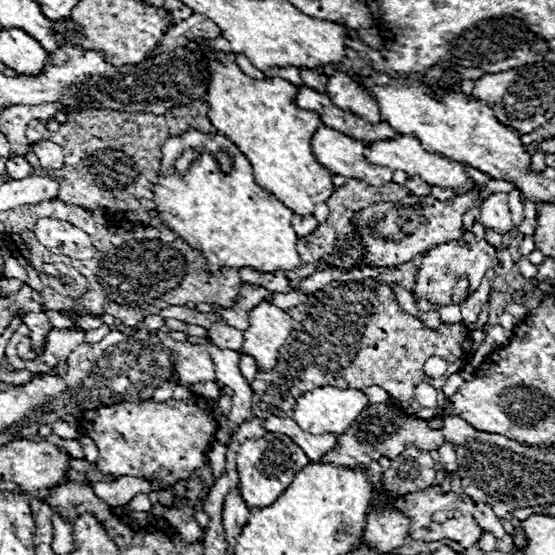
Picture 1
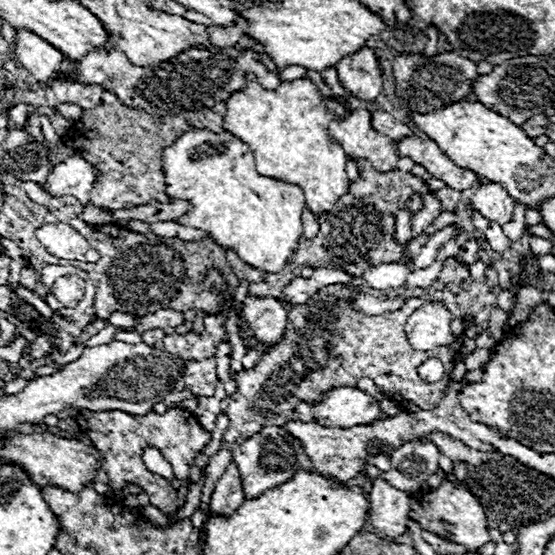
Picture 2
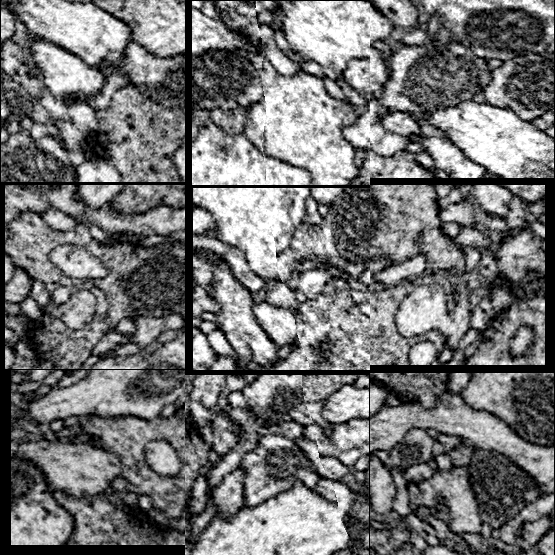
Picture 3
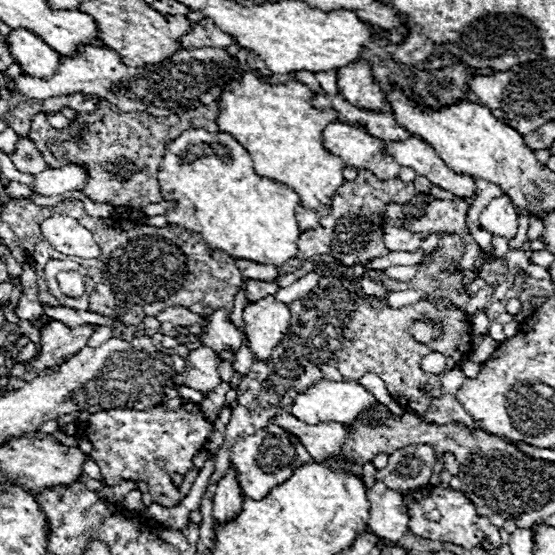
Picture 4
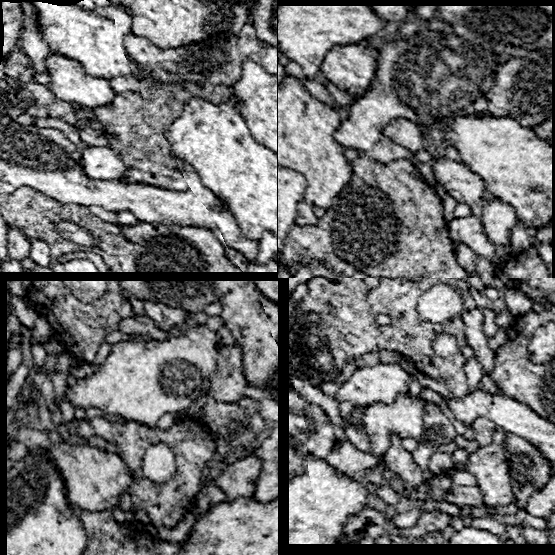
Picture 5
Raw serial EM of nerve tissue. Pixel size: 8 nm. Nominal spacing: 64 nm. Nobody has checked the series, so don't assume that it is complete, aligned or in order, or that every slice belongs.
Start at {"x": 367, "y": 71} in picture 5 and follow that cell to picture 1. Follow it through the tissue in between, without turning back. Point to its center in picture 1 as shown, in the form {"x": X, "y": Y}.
{"x": 344, "y": 88}

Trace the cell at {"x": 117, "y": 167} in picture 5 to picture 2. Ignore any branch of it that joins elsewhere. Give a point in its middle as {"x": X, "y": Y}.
{"x": 75, "y": 177}

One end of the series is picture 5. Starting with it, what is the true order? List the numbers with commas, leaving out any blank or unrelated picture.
5, 3, 2, 4, 1

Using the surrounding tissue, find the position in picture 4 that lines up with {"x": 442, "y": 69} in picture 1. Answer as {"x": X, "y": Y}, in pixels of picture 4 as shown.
{"x": 440, "y": 68}

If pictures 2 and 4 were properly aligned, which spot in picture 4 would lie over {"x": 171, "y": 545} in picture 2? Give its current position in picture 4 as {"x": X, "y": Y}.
{"x": 173, "y": 540}

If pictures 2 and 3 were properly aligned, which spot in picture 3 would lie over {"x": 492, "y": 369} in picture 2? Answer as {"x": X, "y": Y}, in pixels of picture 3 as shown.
{"x": 484, "y": 347}

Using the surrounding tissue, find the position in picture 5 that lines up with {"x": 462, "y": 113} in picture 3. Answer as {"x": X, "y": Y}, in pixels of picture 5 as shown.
{"x": 457, "y": 120}

